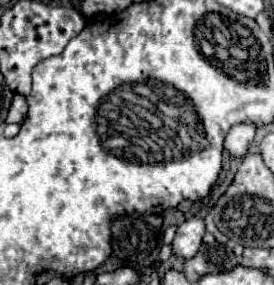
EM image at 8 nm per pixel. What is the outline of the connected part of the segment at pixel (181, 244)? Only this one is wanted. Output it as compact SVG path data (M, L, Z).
M191 216L177 228L173 240L173 252L183 258L195 256L203 242L203 234L205 234L205 222L199 216Z

